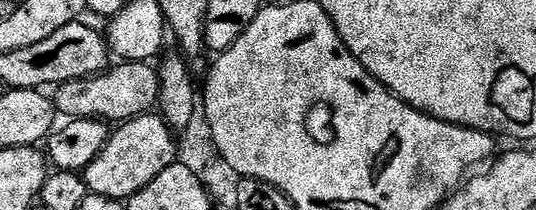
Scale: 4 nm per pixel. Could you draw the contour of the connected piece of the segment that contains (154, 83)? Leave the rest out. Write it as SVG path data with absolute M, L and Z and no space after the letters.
M144 60L117 62L98 76L75 78L55 89L55 108L69 120L124 122L152 113L161 98L161 73Z

